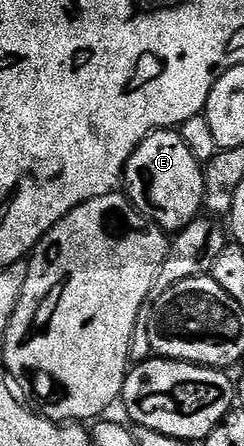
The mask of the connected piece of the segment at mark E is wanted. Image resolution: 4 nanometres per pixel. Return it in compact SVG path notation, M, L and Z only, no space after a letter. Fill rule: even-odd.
M180 130L153 131L131 153L125 166L123 191L146 219L166 233L176 233L191 225L205 205L203 165L191 157Z

